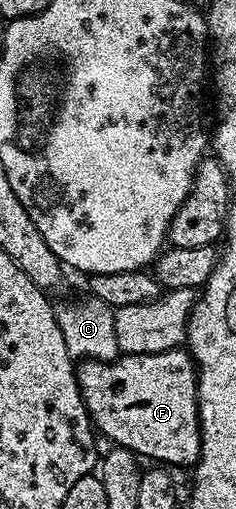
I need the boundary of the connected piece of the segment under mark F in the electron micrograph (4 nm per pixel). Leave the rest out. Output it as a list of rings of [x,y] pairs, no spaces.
[[[175,348],[159,354],[124,354],[118,356],[116,361],[95,361],[85,359],[76,366],[77,385],[81,389],[81,398],[85,401],[85,409],[89,412],[89,419],[93,428],[100,436],[107,438],[114,446],[122,449],[130,449],[138,458],[150,457],[150,462],[164,463],[166,466],[196,466],[201,454],[201,424],[199,423],[199,411],[197,410],[197,364],[193,362],[193,354],[184,348]]]

